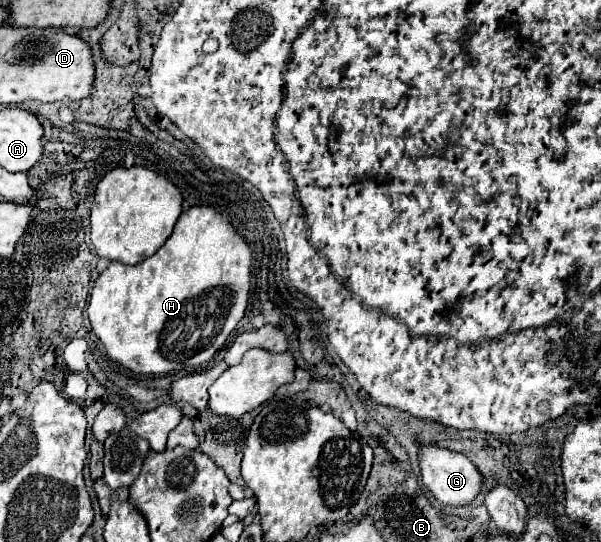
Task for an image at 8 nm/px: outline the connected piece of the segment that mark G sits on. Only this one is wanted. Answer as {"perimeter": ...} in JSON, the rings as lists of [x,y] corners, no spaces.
{"perimeter":[[[422,446],[420,450],[420,472],[424,486],[434,494],[434,498],[446,506],[468,506],[480,494],[484,476],[480,470],[460,452],[450,452],[438,446]]]}

